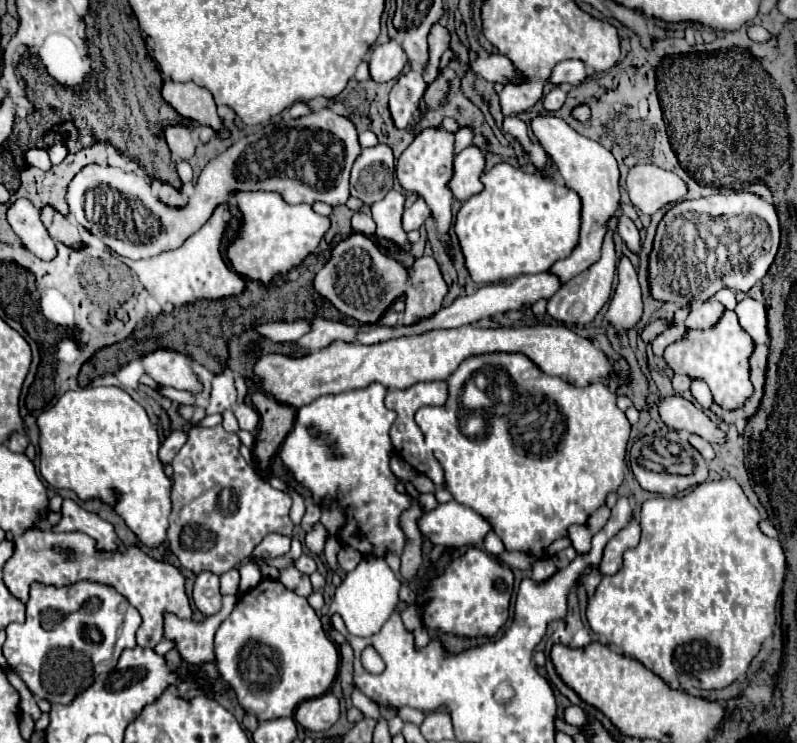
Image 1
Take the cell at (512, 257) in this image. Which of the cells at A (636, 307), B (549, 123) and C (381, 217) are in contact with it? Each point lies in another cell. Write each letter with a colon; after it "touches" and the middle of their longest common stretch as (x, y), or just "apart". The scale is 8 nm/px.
A: apart
B: touches (579, 225)
C: apart

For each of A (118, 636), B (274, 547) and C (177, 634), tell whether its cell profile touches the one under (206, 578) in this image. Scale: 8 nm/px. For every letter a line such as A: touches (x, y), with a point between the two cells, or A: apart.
A: apart
B: apart
C: touches (217, 611)

